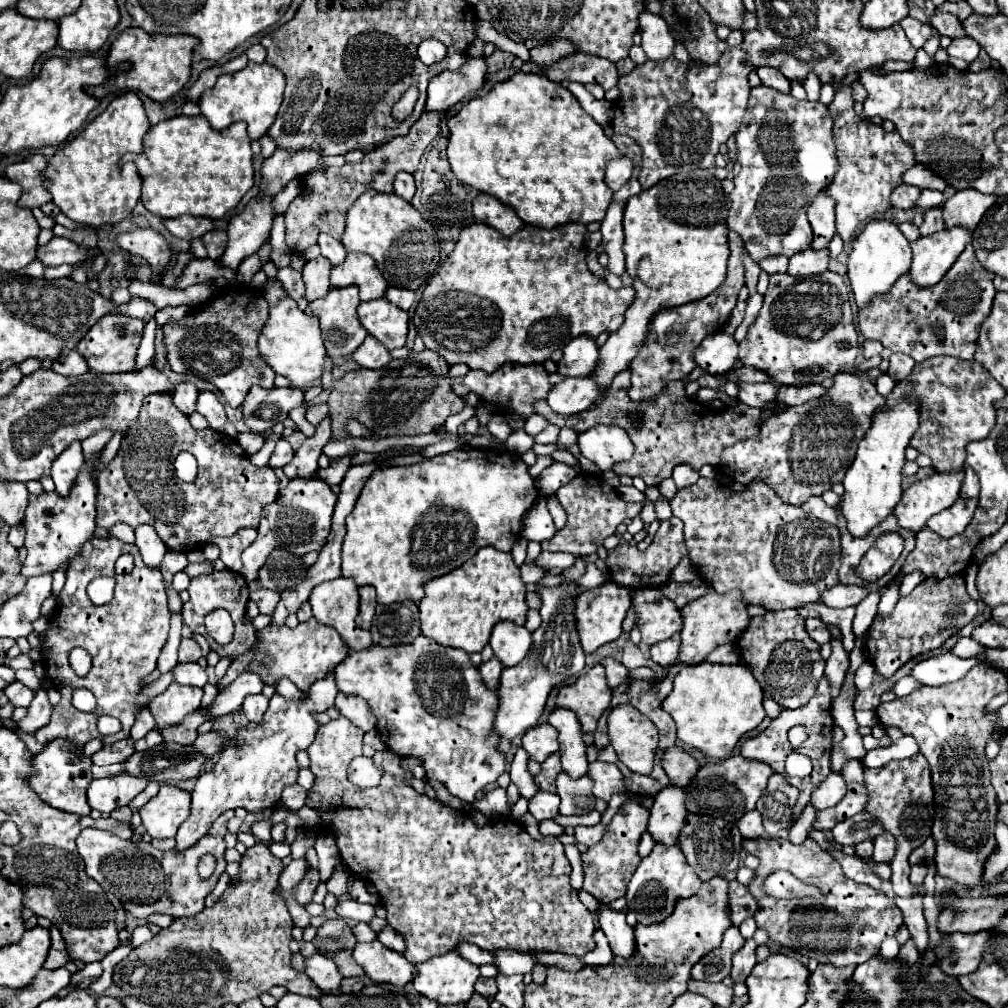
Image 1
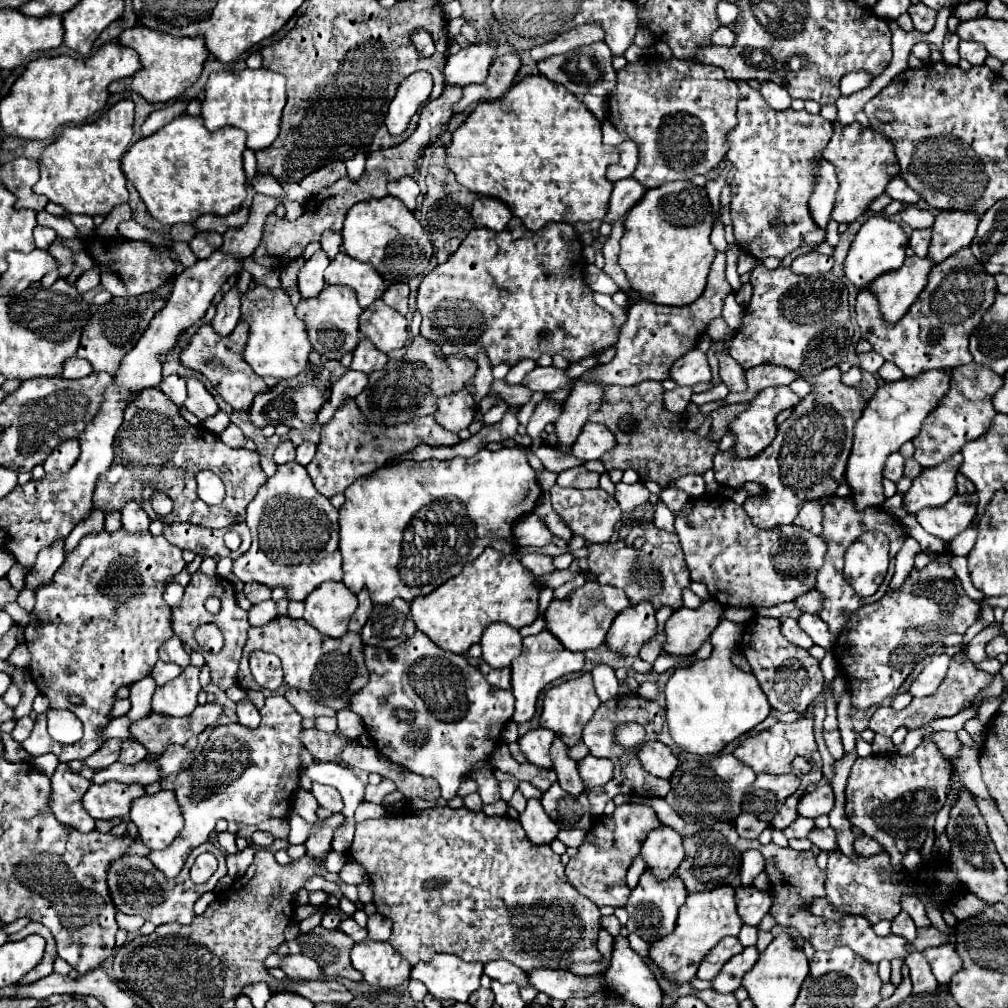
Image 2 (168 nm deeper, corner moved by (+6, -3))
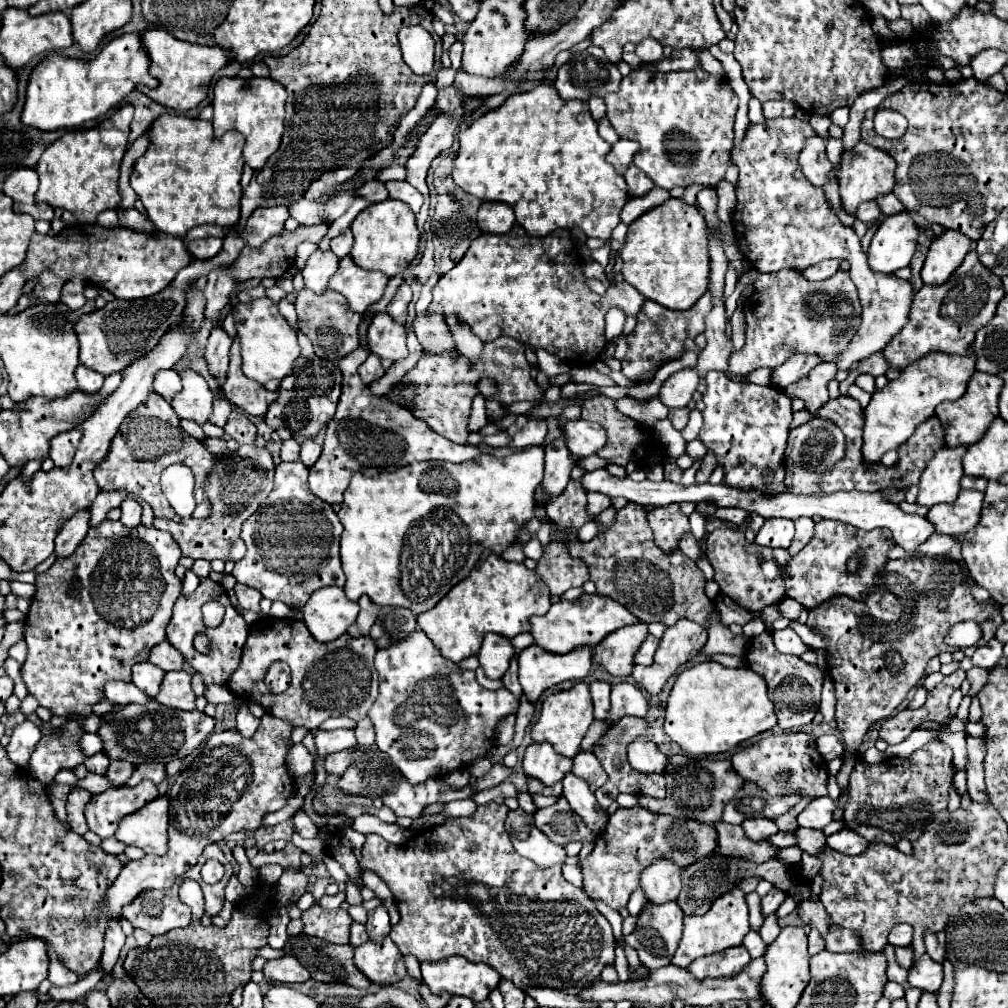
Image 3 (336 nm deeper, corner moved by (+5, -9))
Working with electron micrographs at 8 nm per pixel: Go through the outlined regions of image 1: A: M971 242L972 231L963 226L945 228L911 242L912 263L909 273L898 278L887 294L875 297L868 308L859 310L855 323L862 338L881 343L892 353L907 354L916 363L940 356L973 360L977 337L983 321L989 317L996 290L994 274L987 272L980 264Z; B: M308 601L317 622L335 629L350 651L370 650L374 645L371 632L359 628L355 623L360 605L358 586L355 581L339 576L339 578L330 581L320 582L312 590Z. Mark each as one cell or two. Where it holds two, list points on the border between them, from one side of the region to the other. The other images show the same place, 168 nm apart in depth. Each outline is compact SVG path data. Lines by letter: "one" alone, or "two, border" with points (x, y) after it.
A: two, border (969, 242), (941, 279), (932, 285), (923, 287), (917, 284), (908, 273)
B: one

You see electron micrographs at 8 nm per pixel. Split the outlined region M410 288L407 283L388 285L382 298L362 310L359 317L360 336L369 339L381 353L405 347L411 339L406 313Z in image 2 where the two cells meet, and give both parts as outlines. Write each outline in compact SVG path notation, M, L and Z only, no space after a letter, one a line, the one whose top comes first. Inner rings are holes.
M398 282L388 285L385 293L382 295L382 300L388 307L395 309L395 311L406 315L408 313L408 297L410 288L407 283Z
M376 299L372 305L362 310L359 317L360 336L369 339L381 353L389 353L405 347L411 339L410 323L404 315Z

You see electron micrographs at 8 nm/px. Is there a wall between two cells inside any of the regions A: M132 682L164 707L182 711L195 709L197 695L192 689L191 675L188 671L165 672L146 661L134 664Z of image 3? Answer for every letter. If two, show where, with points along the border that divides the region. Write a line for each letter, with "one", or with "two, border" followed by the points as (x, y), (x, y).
A: two, border (166, 672), (161, 685), (153, 698)

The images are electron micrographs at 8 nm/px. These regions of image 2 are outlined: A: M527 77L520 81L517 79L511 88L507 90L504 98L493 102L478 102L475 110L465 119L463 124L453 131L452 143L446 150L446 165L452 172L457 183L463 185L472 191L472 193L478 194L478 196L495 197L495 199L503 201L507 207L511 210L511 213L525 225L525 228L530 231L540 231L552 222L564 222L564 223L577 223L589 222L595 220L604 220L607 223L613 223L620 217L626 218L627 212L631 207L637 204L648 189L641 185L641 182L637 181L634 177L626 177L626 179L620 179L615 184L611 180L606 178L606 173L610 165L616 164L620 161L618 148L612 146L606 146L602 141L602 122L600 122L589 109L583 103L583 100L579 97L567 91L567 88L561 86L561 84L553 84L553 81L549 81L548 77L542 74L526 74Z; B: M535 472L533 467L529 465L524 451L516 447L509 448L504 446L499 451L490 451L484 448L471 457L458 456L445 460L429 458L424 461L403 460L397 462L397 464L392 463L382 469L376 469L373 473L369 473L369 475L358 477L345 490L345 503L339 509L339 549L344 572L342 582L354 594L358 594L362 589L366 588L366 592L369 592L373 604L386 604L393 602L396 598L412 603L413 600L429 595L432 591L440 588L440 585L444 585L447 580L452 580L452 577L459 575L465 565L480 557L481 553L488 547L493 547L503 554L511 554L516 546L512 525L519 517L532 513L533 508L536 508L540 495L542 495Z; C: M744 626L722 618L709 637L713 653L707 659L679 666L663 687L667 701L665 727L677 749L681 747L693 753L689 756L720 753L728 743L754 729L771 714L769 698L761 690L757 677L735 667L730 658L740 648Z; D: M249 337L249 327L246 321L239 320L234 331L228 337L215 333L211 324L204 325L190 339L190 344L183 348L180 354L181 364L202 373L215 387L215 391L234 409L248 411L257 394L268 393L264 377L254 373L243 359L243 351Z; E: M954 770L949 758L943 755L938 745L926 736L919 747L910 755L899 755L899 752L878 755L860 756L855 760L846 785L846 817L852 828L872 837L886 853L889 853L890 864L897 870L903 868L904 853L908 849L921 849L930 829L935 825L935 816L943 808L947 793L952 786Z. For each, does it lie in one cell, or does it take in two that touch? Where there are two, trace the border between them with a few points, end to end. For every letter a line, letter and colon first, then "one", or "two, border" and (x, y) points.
A: two, border (614, 184), (609, 198), (609, 206), (603, 217), (604, 219)
B: one
C: one
D: one
E: one

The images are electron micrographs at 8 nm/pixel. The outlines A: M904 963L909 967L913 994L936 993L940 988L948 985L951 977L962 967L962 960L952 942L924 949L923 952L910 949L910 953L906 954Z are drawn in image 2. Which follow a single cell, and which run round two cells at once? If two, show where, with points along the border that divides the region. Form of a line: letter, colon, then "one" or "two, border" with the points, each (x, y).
A: two, border (922, 952), (932, 975), (940, 987)

